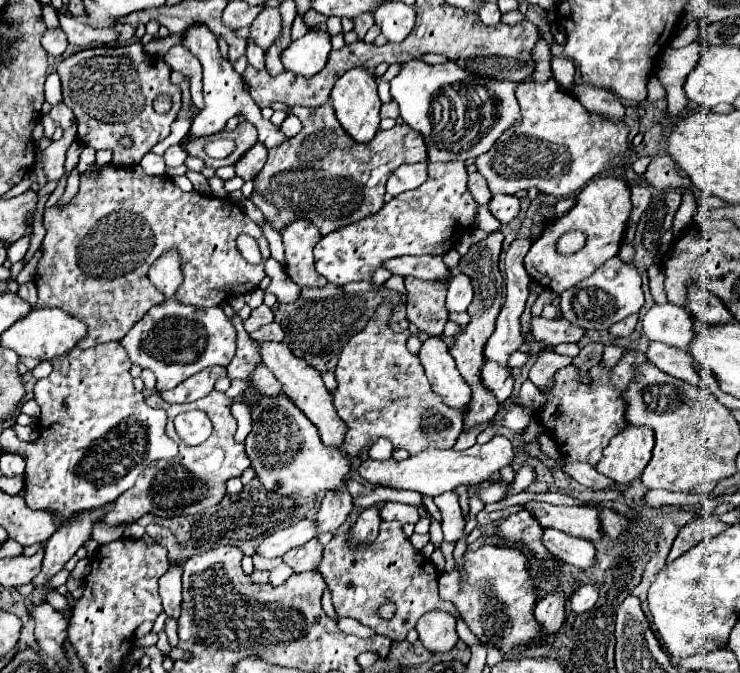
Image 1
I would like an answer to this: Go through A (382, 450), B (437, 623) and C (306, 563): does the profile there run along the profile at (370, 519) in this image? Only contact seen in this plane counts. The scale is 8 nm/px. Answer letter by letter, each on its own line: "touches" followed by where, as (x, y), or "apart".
A: apart
B: apart
C: apart

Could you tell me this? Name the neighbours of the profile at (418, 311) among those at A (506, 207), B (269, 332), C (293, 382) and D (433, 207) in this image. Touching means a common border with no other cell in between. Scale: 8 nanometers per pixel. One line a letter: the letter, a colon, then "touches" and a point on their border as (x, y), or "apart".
A: apart
B: apart
C: apart
D: apart

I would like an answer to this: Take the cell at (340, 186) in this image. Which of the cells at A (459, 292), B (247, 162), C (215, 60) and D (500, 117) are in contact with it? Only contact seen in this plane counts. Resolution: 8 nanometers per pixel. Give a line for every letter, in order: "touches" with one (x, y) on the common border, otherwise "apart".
A: apart
B: touches (263, 165)
C: touches (278, 145)
D: touches (423, 138)

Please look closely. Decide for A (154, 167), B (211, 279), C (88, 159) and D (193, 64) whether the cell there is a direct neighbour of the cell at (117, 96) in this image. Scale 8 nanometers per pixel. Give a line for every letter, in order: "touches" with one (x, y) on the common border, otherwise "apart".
A: touches (143, 156)
B: touches (131, 165)
C: touches (91, 147)
D: touches (167, 64)

